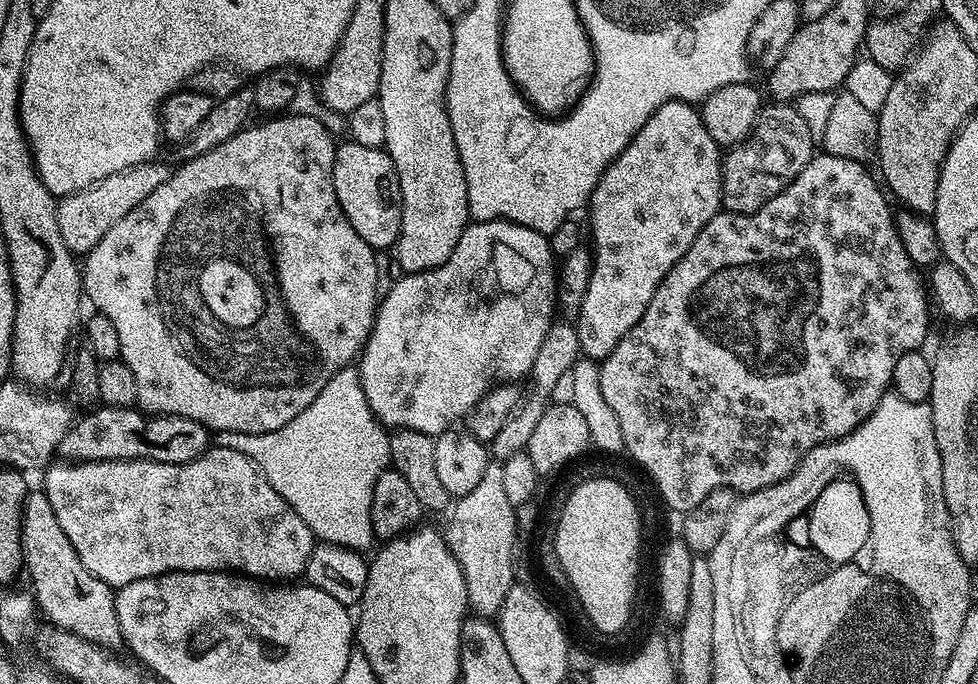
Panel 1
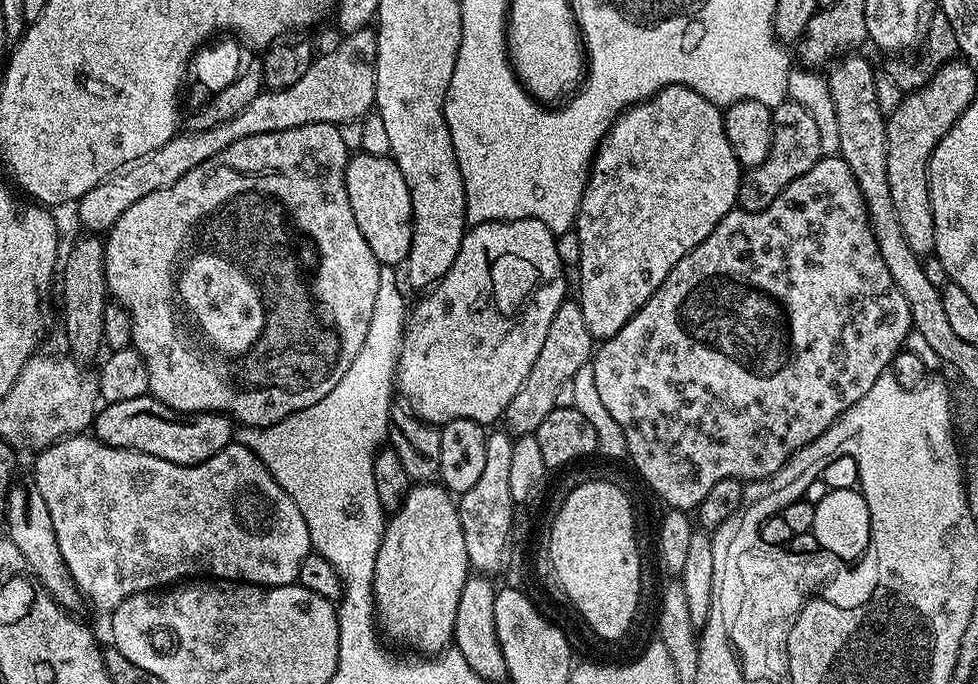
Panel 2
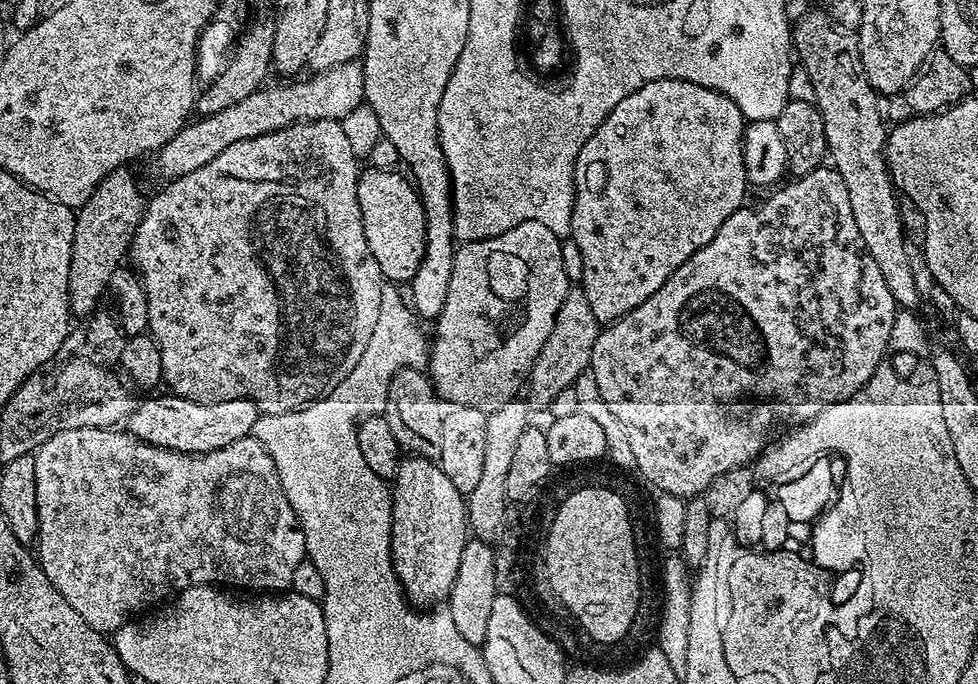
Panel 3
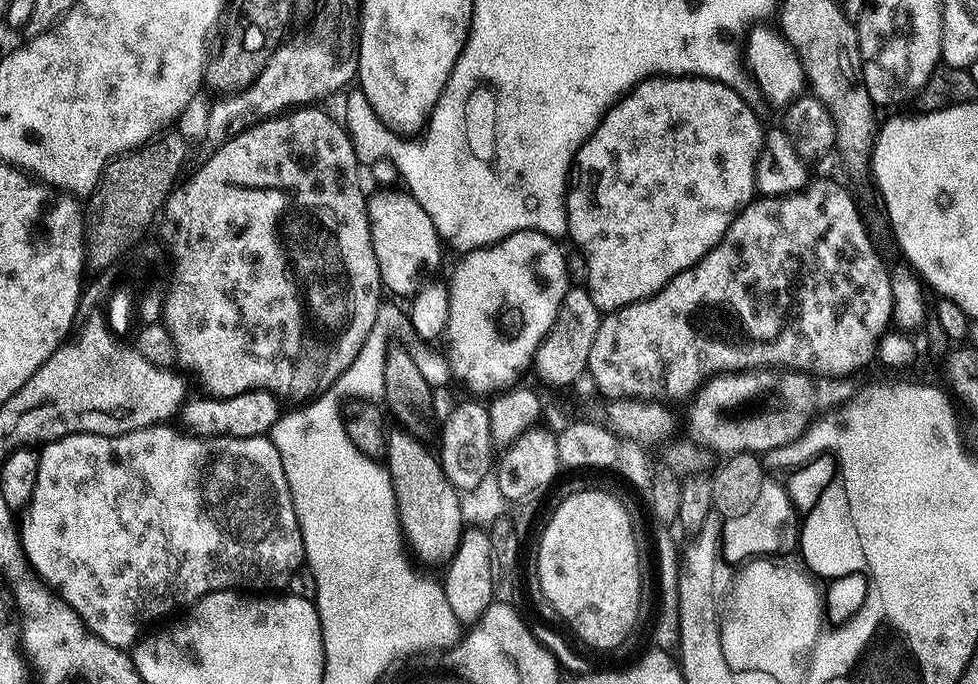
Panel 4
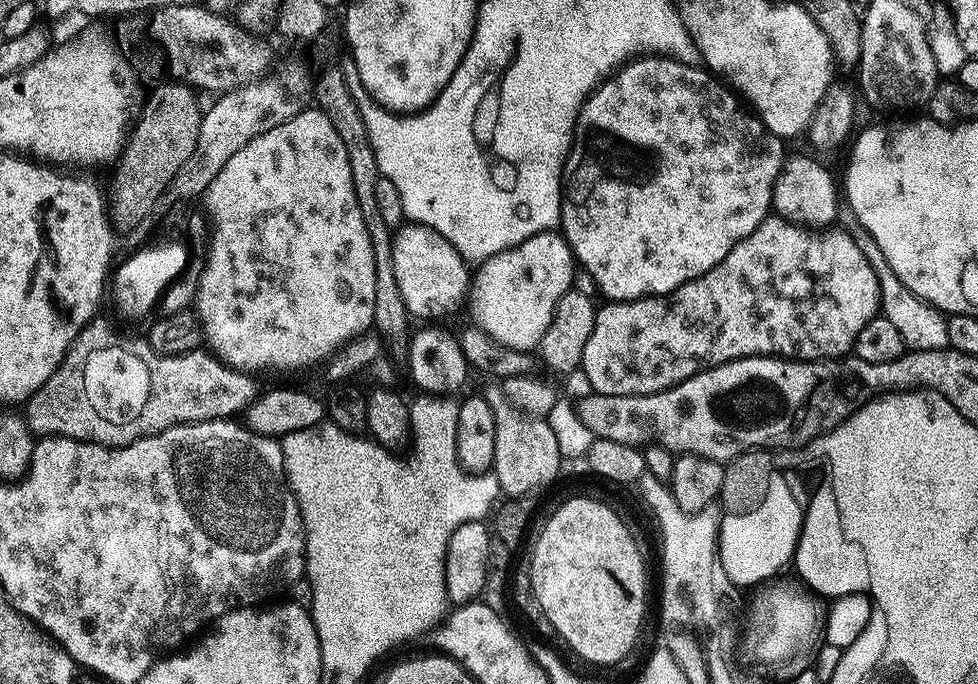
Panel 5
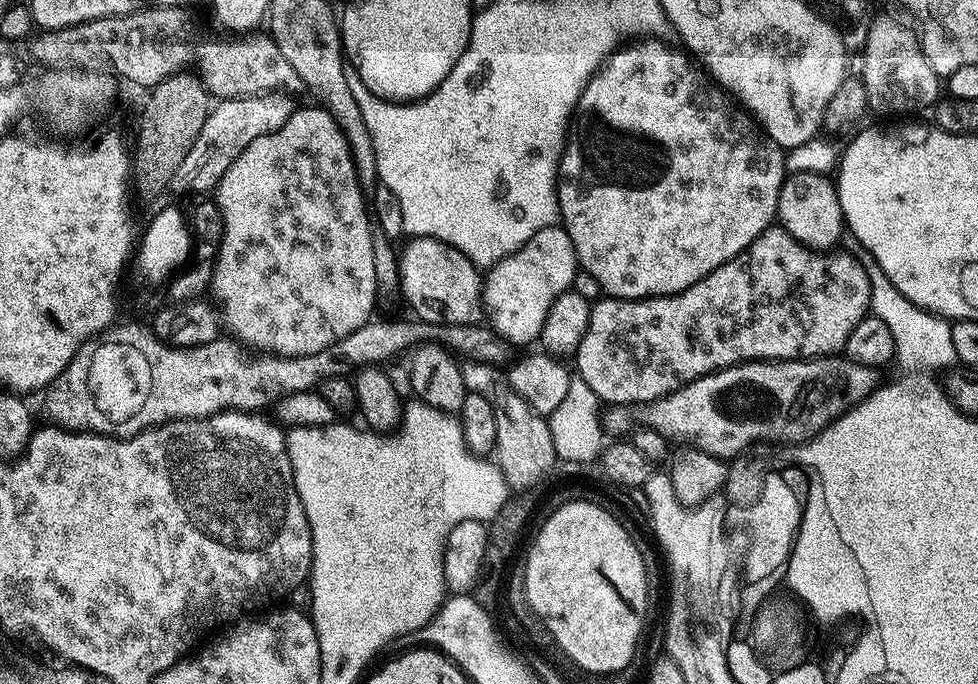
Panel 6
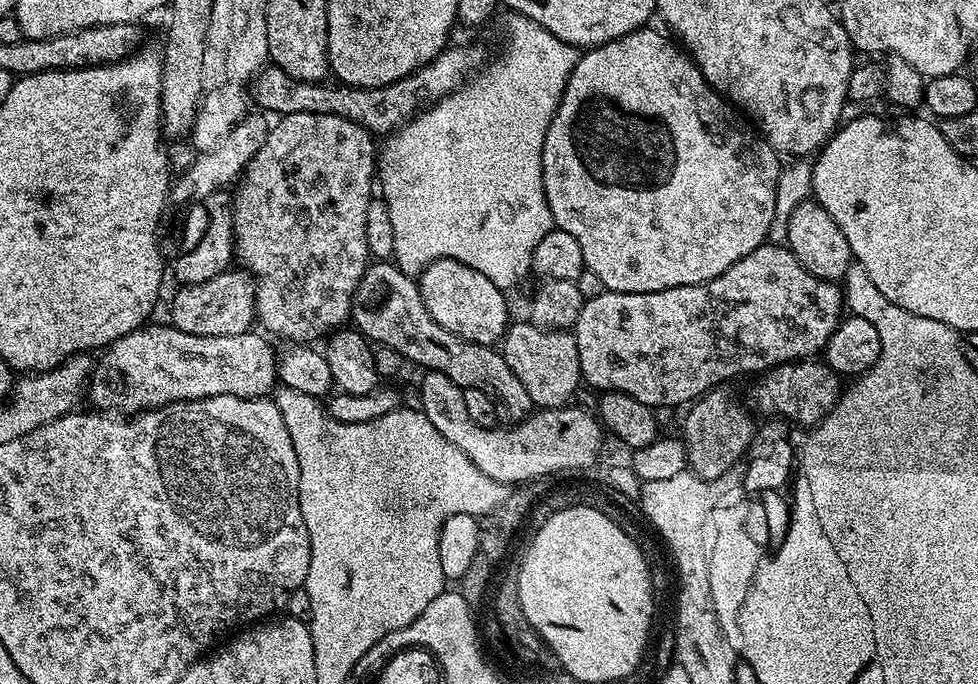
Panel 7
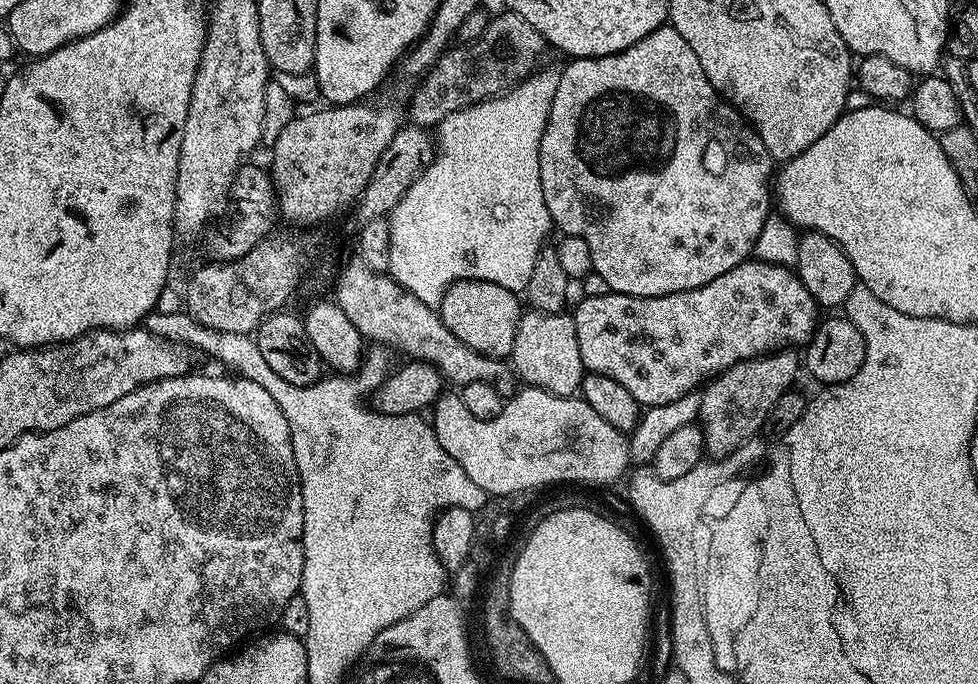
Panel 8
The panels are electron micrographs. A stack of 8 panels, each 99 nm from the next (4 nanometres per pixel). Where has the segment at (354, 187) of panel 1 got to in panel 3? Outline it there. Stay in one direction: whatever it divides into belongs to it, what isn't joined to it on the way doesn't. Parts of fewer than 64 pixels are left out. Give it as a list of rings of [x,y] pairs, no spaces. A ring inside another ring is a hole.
[[[365,167],[358,178],[358,206],[362,210],[362,230],[366,230],[366,246],[370,246],[374,262],[378,262],[378,270],[382,270],[385,281],[404,286],[414,278],[424,257],[426,222],[420,193],[407,175],[399,176],[398,173],[399,171],[386,168]]]

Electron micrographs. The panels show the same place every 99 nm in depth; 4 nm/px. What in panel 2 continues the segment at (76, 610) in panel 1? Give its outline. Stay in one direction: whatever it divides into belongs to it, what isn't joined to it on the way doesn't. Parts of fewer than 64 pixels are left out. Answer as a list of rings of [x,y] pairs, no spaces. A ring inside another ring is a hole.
[[[17,479],[9,490],[7,514],[7,535],[19,552],[27,560],[32,573],[38,582],[66,609],[76,610],[82,604],[82,597],[74,578],[70,578],[70,570],[66,570],[66,562],[62,562],[62,550],[58,550],[58,534],[54,534],[54,521],[50,518],[50,506],[46,506],[46,498],[42,498],[42,490],[38,490],[35,479]]]

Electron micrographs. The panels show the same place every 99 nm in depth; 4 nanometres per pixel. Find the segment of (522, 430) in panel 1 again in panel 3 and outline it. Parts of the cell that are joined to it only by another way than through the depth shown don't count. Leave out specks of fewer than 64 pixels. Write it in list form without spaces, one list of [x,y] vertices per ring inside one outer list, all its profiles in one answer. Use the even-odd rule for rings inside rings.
[[[570,290],[562,306],[558,306],[554,330],[550,330],[546,346],[542,346],[531,372],[526,377],[526,388],[532,391],[532,396],[538,403],[544,406],[551,405],[559,392],[572,387],[578,374],[589,371],[594,342],[601,327],[600,321],[594,318],[594,310],[590,310],[590,302],[586,302],[586,294],[582,290]]]

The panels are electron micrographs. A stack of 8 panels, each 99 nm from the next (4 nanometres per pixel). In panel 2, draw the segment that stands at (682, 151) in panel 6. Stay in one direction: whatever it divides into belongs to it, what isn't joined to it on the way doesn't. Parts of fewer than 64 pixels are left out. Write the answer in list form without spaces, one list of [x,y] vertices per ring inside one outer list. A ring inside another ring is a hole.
[[[677,84],[666,86],[647,100],[625,108],[616,117],[616,121],[601,140],[600,147],[596,149],[596,155],[592,157],[592,168],[588,171],[586,190],[582,194],[582,202],[574,225],[574,231],[578,234],[578,246],[582,246],[582,258],[578,265],[578,271],[580,271],[578,303],[582,310],[582,318],[586,318],[586,327],[590,329],[593,341],[603,342],[618,334],[618,330],[622,330],[622,326],[626,326],[626,322],[634,318],[634,314],[649,300],[654,290],[658,290],[658,286],[666,282],[666,274],[670,274],[670,270],[674,270],[674,266],[682,262],[685,254],[702,243],[714,230],[714,226],[718,226],[718,222],[722,222],[722,218],[726,218],[726,214],[737,207],[736,199],[741,175],[742,169],[738,158],[726,138],[721,105],[702,98],[702,94],[686,86]]]

